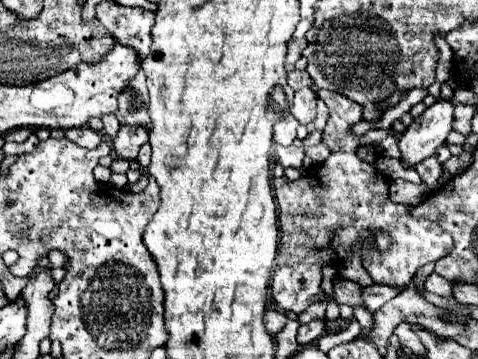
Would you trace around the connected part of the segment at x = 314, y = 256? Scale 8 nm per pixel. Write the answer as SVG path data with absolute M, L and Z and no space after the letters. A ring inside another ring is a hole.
M318 90L318 98L322 98L330 108L330 118L322 138L322 142L330 148L328 160L314 166L306 176L294 182L286 180L286 176L274 178L280 244L270 294L278 308L294 314L300 314L310 300L322 296L322 264L328 260L342 260L346 256L346 248L358 238L366 238L370 228L390 232L394 246L382 256L376 248L368 250L364 242L364 268L376 284L386 284L400 292L410 286L410 280L420 266L436 262L452 250L452 236L448 232L432 220L414 220L406 206L394 204L388 198L388 182L384 174L380 174L374 164L356 156L358 138L350 136L350 128L354 122L362 120L362 106L350 102L344 94L330 90Z

